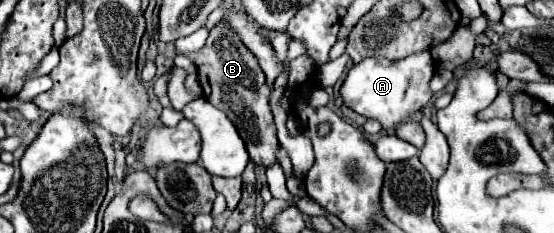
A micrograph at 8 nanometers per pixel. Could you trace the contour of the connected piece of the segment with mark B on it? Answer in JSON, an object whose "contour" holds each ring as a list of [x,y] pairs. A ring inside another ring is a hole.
{"contour":[[[219,21],[209,31],[205,47],[195,53],[187,53],[187,57],[197,67],[205,99],[213,103],[217,109],[221,109],[233,121],[241,139],[247,145],[251,161],[265,167],[275,163],[275,151],[279,147],[279,141],[273,123],[273,113],[269,107],[271,91],[265,85],[265,75],[257,63],[257,57],[243,45],[241,37],[227,23]]]}

